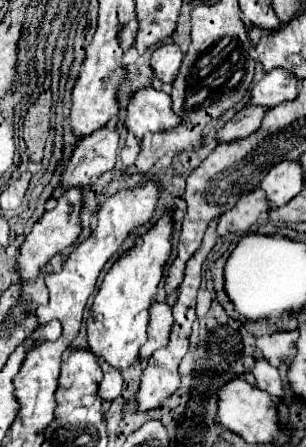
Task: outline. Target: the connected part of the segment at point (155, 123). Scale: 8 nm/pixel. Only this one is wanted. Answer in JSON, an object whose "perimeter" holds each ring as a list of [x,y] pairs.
{"perimeter":[[[153,87],[135,91],[127,107],[127,131],[131,131],[137,139],[143,139],[147,133],[171,131],[177,125],[181,125],[181,117],[173,113],[171,97],[167,93]]]}

